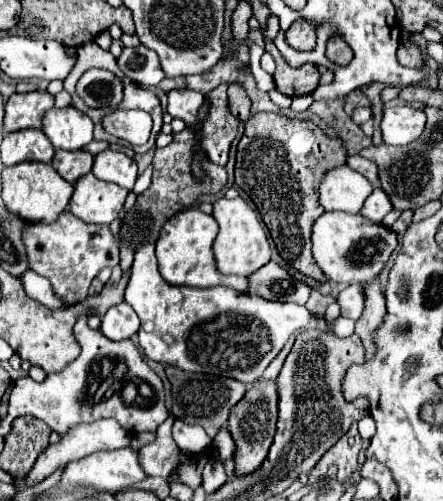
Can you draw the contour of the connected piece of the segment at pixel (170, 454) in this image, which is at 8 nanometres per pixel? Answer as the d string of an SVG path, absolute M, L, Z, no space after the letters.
M169 415L159 425L157 439L151 445L145 445L143 449L139 449L139 461L147 475L169 477L179 465L179 449L171 437L173 421L175 421L175 415Z

